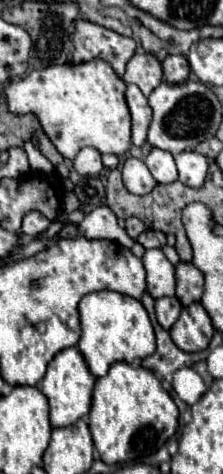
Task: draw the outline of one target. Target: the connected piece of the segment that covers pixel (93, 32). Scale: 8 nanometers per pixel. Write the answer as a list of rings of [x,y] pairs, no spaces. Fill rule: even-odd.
[[[79,19],[75,25],[73,45],[73,63],[101,59],[113,67],[117,77],[123,77],[125,65],[135,53],[135,41],[131,37],[117,35],[115,31],[85,19]]]

